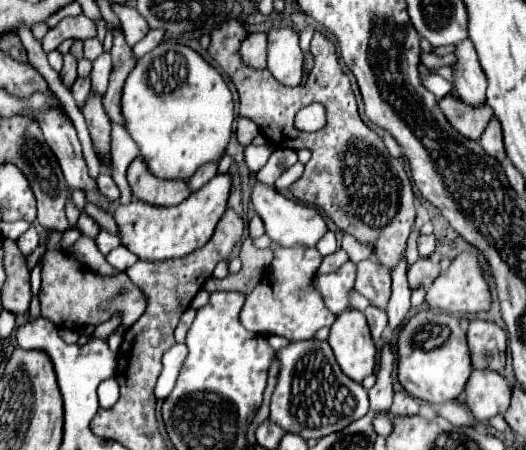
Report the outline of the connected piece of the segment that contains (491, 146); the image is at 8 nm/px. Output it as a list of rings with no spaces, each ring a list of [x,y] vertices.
[[[492,117],[490,123],[488,123],[488,127],[484,129],[484,133],[480,137],[480,145],[482,145],[482,149],[488,155],[496,157],[498,161],[504,161],[506,159],[504,145],[502,145],[502,127],[498,125],[498,119],[496,117]]]

